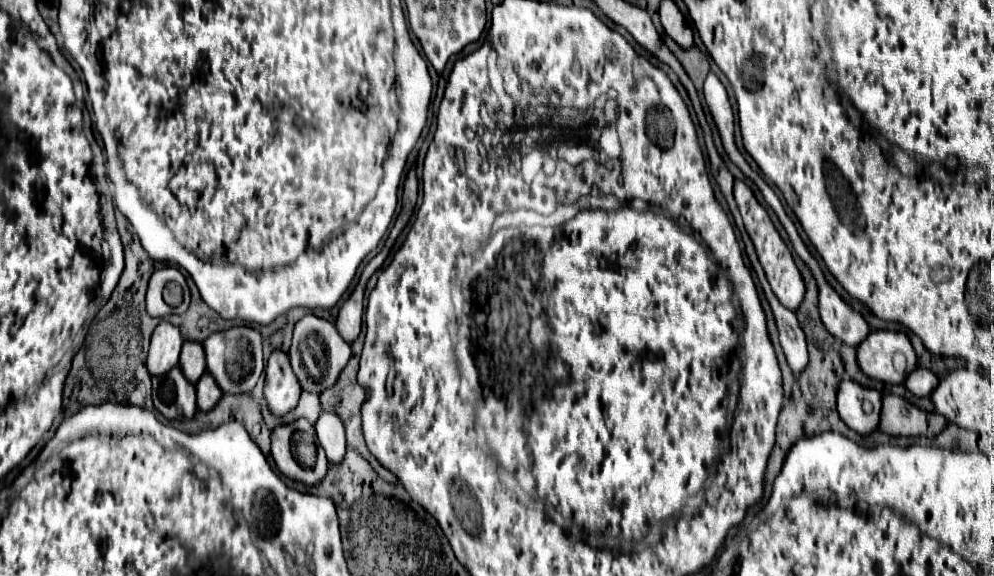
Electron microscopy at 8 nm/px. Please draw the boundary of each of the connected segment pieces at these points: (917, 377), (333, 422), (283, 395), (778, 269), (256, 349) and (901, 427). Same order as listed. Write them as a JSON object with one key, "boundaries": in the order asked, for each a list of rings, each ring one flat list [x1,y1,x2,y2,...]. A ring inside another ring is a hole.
{"boundaries":[[[917,367,915,371,911,371,905,379,905,387,915,395,915,397,927,397,933,387,939,383,939,379,925,367]],[[323,411,315,421,315,431,329,463,339,463,345,457,345,429,339,415]],[[275,349,265,367,265,399,273,415,283,417,297,407,301,385,291,371,289,355]],[[735,181,733,185,733,195,735,195,735,203,739,207,739,213,743,217,743,225,755,245,755,251,757,251,757,257,759,257,759,263,765,271,765,277,775,293,775,297,787,307,787,309,797,309,797,303,801,303,803,295,805,295,805,285,803,285,803,279,801,279,801,273,799,269,795,267,795,261,791,257,791,251,787,249,787,245,783,243,783,239,779,237,777,229,773,227,767,211,757,203,757,199,753,197,751,189,743,183,743,181]],[[235,327,231,331,219,331,203,341,207,371,215,377,223,393,251,393,263,373,261,333,251,327]],[[883,395,883,407,879,419,879,429,883,433,905,435,905,437,911,435,935,437,945,429,945,425,947,425,945,417,937,413,925,413,897,395]]]}

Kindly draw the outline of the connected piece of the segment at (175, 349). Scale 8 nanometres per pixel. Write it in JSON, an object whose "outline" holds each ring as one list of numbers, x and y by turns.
{"outline":[[161,321,153,335,151,335,151,347,149,347,149,357,147,357,147,369,151,375,165,375,169,367,175,367,179,363,179,353,181,353,181,333,175,325,169,321]]}

